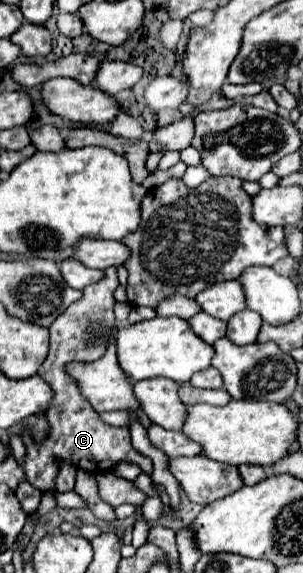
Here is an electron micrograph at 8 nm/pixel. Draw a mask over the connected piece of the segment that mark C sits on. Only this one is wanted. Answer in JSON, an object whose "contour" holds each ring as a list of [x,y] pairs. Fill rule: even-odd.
{"contour":[[[109,267],[105,269],[105,277],[99,283],[93,283],[83,289],[81,301],[73,303],[65,313],[61,313],[53,325],[49,327],[51,331],[51,347],[45,363],[37,371],[55,391],[53,403],[47,409],[47,423],[49,431],[43,441],[35,441],[33,433],[29,429],[23,429],[21,439],[25,443],[27,455],[25,461],[21,463],[21,469],[25,471],[27,481],[37,487],[39,491],[53,491],[55,489],[55,479],[59,471],[59,463],[71,463],[77,465],[83,471],[111,471],[115,463],[127,461],[139,465],[145,473],[153,473],[153,463],[149,457],[141,455],[139,451],[133,449],[129,429],[107,425],[99,419],[99,415],[89,407],[89,401],[81,395],[75,379],[65,371],[69,363],[89,363],[95,359],[101,359],[105,355],[105,349],[109,345],[111,333],[115,331],[115,289],[119,285],[117,279],[117,269]],[[97,465],[97,467],[89,467]]]}

